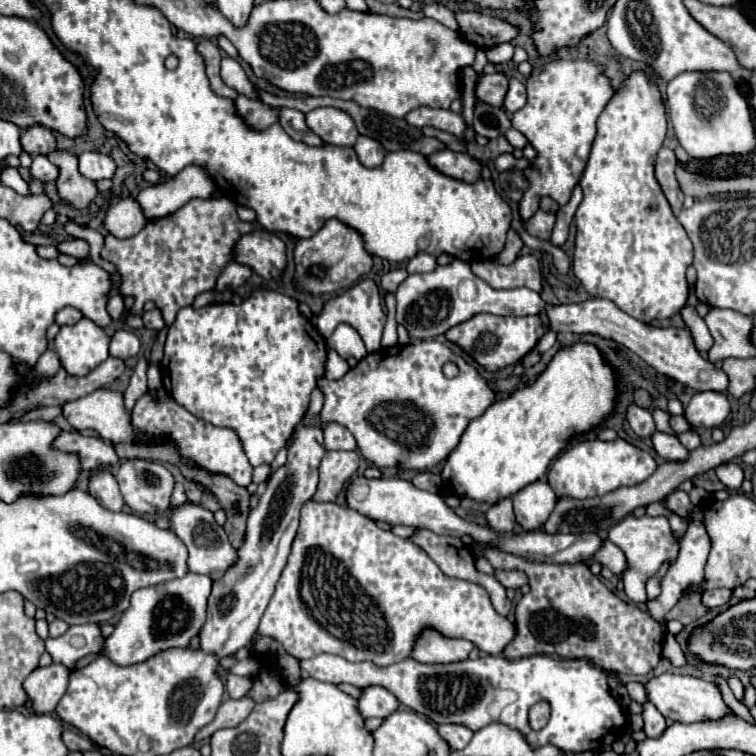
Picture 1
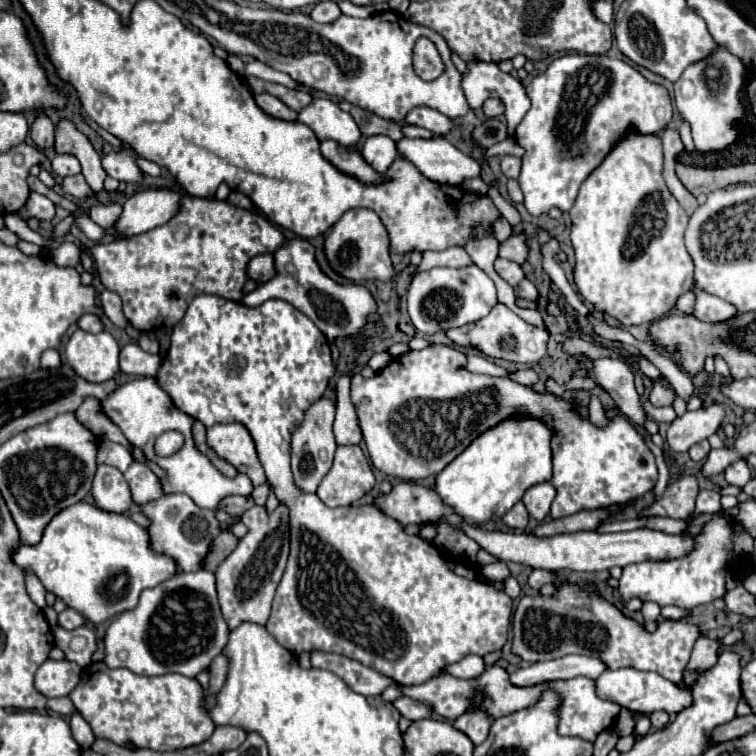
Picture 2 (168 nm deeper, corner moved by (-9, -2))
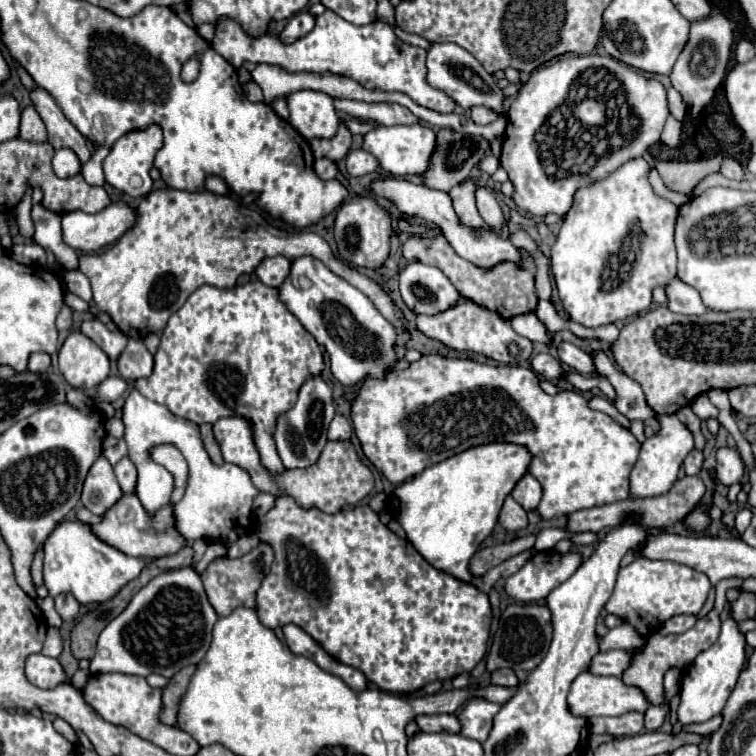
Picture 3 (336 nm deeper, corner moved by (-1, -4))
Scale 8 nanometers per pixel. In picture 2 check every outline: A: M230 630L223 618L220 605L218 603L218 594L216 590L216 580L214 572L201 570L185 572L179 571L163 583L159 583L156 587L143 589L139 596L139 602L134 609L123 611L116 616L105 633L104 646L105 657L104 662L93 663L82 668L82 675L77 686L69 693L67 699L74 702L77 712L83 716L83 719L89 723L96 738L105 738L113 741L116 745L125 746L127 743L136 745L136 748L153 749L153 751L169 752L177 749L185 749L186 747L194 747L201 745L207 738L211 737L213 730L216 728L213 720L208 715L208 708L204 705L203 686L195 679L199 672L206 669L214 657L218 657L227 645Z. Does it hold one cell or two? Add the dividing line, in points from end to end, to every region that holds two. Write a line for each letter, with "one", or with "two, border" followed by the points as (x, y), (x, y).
A: two, border (103, 662), (112, 667), (123, 666), (137, 674), (159, 675), (178, 672), (194, 678)

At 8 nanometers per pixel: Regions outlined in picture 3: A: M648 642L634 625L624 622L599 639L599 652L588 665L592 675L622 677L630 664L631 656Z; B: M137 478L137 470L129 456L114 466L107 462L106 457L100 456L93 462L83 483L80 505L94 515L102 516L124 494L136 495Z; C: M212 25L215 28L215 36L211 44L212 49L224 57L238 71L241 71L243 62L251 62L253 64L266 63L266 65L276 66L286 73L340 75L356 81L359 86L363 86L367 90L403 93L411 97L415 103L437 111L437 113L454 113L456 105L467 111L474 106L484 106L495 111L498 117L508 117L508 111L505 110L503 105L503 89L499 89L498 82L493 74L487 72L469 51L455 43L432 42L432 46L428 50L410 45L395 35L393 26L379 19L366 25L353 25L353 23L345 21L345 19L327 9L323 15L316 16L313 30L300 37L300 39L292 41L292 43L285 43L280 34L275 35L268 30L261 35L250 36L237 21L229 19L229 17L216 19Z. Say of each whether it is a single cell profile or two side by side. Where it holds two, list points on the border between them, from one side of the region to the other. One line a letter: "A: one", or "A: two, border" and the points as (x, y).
A: two, border (636, 649), (634, 647), (627, 649), (611, 648), (600, 651)
B: two, border (114, 466), (114, 477), (119, 488), (124, 493)
C: two, border (428, 50), (425, 59), (427, 69), (426, 80), (433, 86), (446, 92), (458, 104)

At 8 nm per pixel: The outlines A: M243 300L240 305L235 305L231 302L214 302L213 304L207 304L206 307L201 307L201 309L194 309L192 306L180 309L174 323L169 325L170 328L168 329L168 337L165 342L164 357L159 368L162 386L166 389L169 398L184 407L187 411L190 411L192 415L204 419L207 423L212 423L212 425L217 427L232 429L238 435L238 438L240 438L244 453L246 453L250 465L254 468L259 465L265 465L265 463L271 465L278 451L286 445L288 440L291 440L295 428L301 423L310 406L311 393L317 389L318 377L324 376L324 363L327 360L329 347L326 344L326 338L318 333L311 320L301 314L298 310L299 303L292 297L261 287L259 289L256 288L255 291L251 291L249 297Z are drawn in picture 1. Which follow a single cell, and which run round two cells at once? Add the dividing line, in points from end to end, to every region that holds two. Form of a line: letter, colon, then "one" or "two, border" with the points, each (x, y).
A: one

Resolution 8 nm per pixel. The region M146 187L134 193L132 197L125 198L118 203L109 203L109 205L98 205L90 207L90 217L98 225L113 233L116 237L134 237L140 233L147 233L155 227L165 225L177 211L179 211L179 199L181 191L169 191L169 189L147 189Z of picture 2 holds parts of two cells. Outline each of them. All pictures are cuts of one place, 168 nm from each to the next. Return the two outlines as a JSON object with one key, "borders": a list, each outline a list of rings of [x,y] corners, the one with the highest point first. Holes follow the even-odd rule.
{"borders":[[[[146,187],[121,201],[121,215],[112,227],[116,237],[128,238],[147,233],[155,227],[165,225],[179,211],[181,191],[145,190]]],[[[118,200],[118,203],[109,203],[109,205],[98,205],[98,203],[95,202],[94,206],[90,207],[90,217],[92,221],[101,225],[109,233],[113,233],[112,227],[115,221],[119,220],[122,212],[121,201]]]]}

